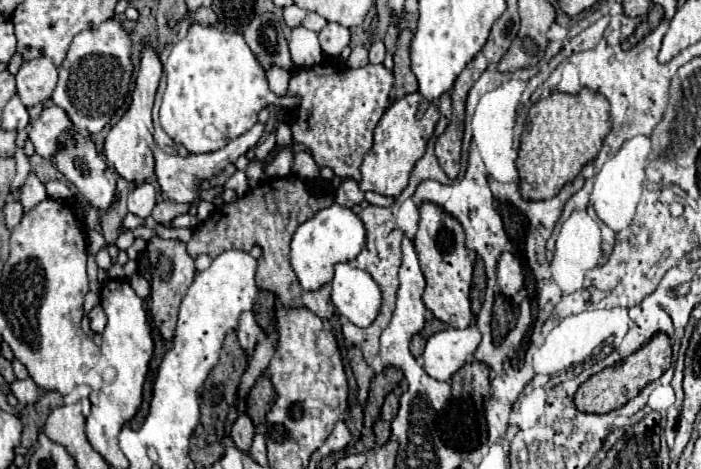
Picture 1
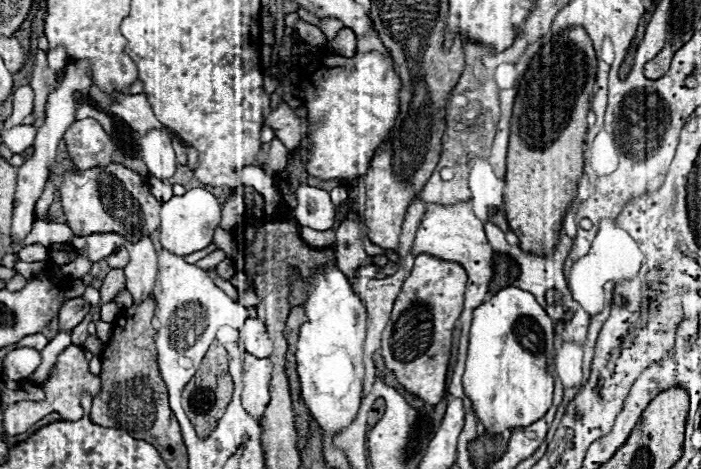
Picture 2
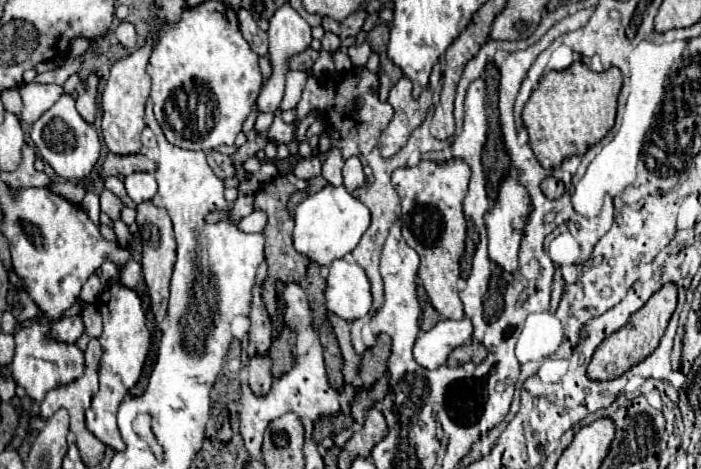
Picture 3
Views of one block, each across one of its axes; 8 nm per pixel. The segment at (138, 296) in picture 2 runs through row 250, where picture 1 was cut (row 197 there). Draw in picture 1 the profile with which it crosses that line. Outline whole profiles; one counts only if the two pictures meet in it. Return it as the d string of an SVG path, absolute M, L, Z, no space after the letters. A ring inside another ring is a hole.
M150 182L138 184L128 196L128 212L148 218L156 204L156 188Z

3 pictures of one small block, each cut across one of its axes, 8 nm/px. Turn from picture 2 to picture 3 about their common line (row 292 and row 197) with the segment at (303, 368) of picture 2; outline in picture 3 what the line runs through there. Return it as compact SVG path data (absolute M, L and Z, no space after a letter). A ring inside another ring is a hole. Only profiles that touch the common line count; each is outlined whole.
M328 184L298 204L294 222L294 248L320 266L330 266L332 260L342 258L356 248L362 234L370 226L370 210L344 186Z

